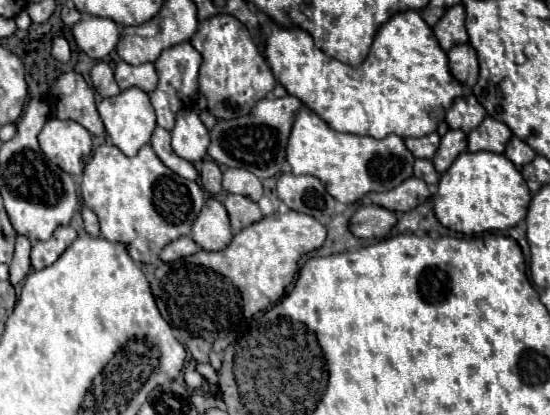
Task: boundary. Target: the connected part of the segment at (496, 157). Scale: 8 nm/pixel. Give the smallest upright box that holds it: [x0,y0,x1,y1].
[433,152,531,234]

